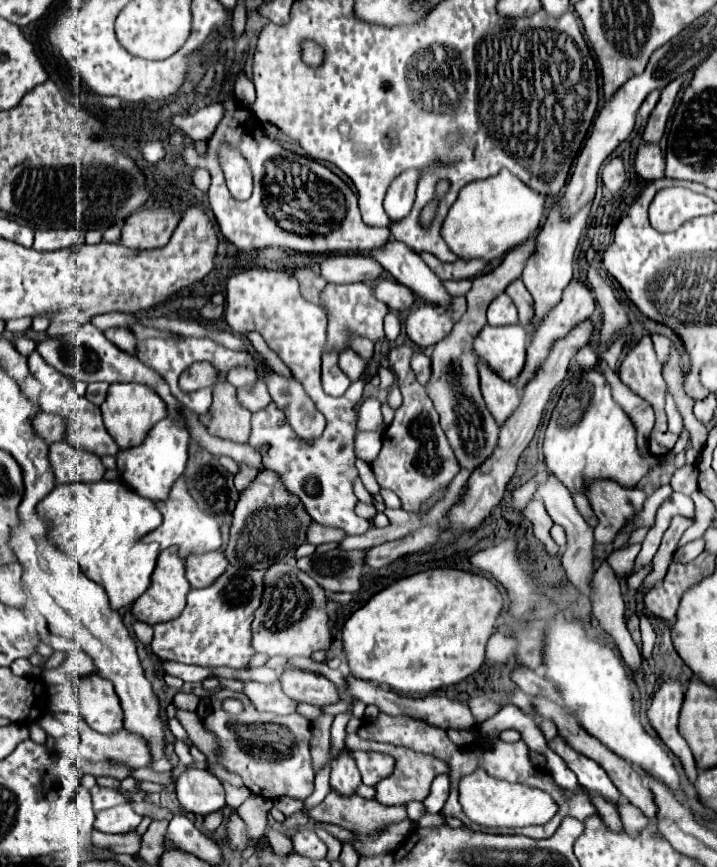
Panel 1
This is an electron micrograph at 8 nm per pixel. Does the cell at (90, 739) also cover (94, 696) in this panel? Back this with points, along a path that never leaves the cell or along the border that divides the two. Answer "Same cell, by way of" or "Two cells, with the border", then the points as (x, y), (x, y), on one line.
Two cells, with the border (85, 721), (90, 728), (102, 734), (108, 733), (111, 735), (112, 732), (120, 731), (123, 727)

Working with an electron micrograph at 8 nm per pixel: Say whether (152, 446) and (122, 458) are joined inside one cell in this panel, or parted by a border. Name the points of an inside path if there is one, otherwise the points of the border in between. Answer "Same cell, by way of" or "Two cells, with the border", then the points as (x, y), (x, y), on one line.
Same cell, by way of (136, 451)

